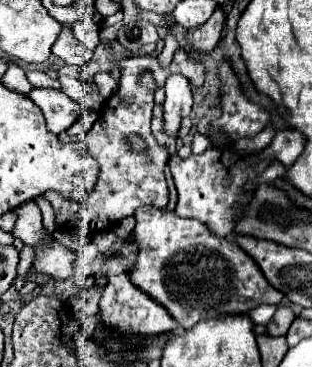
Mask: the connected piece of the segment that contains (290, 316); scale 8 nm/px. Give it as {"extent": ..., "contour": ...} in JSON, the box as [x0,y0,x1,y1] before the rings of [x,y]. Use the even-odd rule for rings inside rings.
{"extent":[267,305,295,335],"contour":[[[279,305],[279,307],[277,307],[277,313],[273,315],[273,319],[271,319],[269,325],[267,325],[269,335],[285,335],[285,333],[289,331],[293,319],[295,319],[293,309],[291,309],[289,305]]]}

